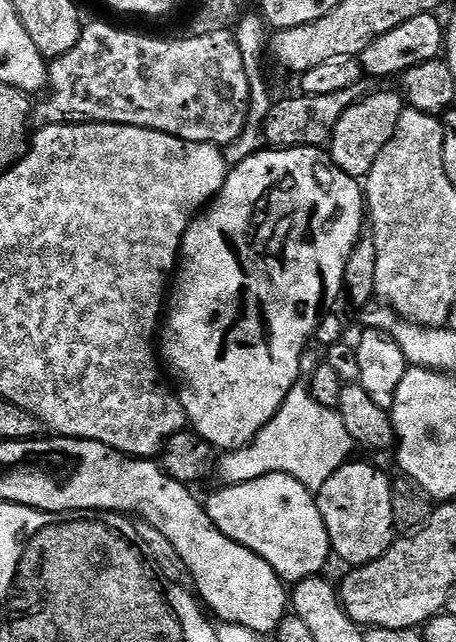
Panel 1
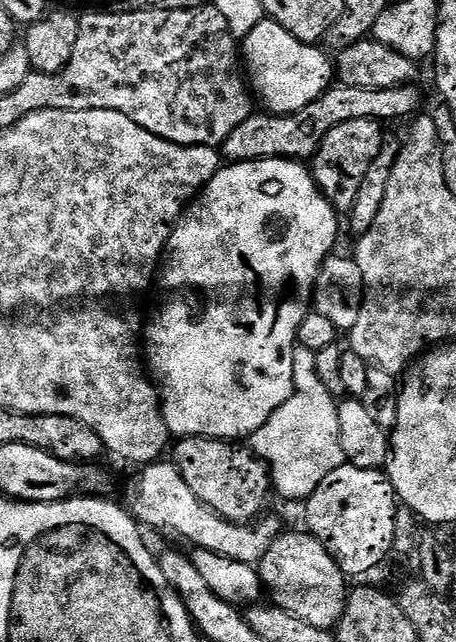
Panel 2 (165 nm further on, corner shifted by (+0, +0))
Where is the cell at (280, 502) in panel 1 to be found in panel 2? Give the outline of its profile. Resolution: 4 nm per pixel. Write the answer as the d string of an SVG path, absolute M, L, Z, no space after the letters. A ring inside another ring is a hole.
M153 462L143 469L140 481L136 484L136 497L130 503L130 511L141 525L149 524L160 532L169 532L172 536L181 536L192 543L193 549L205 548L219 556L237 560L243 564L259 565L266 550L281 535L282 527L276 520L264 518L255 526L235 524L232 520L223 520L214 509L206 507L186 486L182 474L175 463Z

